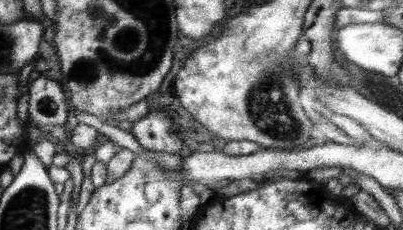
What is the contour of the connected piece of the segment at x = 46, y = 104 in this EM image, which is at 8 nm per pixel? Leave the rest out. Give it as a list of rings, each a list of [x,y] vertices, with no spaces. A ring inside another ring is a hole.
[[[34,75],[29,84],[29,117],[37,122],[38,126],[61,126],[67,121],[68,109],[67,102],[65,101],[65,93],[60,86],[59,82],[51,80],[51,78],[44,77],[43,75]]]

